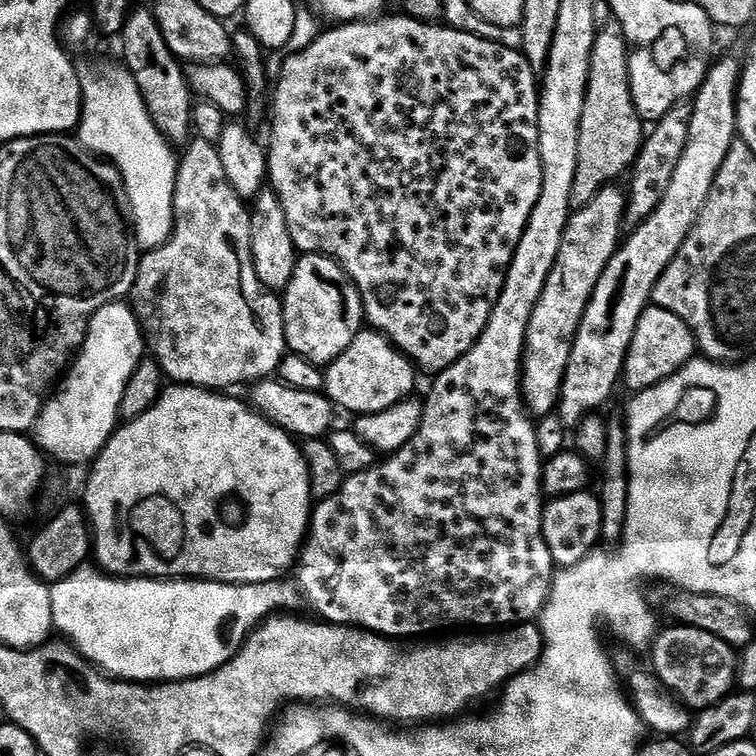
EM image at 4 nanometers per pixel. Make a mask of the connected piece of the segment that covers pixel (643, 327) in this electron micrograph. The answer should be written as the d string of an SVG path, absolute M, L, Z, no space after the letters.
M659 307L645 308L633 336L626 367L626 384L628 380L632 390L653 388L656 384L661 384L697 355L698 337L692 325L682 319L671 307Z

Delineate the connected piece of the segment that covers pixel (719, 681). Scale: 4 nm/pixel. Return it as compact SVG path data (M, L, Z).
M683 622L677 624L677 628L668 628L665 632L663 629L654 641L652 662L656 666L655 675L669 693L675 694L680 700L684 699L695 710L719 704L732 695L738 684L737 649L732 649L729 641L712 632L693 628L691 624Z

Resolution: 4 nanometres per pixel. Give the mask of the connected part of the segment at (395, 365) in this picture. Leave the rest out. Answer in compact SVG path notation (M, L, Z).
M362 330L346 346L346 350L327 365L323 377L323 391L341 409L349 408L355 414L381 412L413 395L418 368L382 332Z

